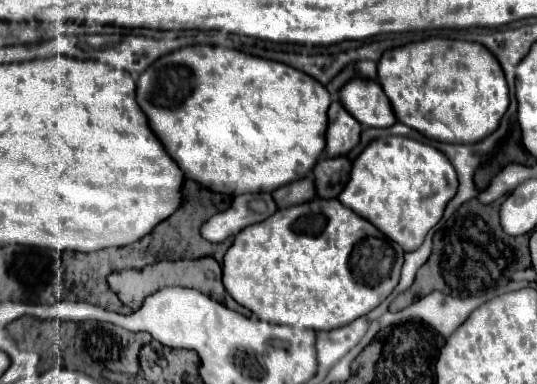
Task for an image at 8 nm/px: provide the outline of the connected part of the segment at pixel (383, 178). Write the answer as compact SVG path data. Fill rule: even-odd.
M388 136L370 142L356 158L350 182L338 200L410 252L416 250L430 228L440 222L456 190L458 174L440 150L406 136Z

